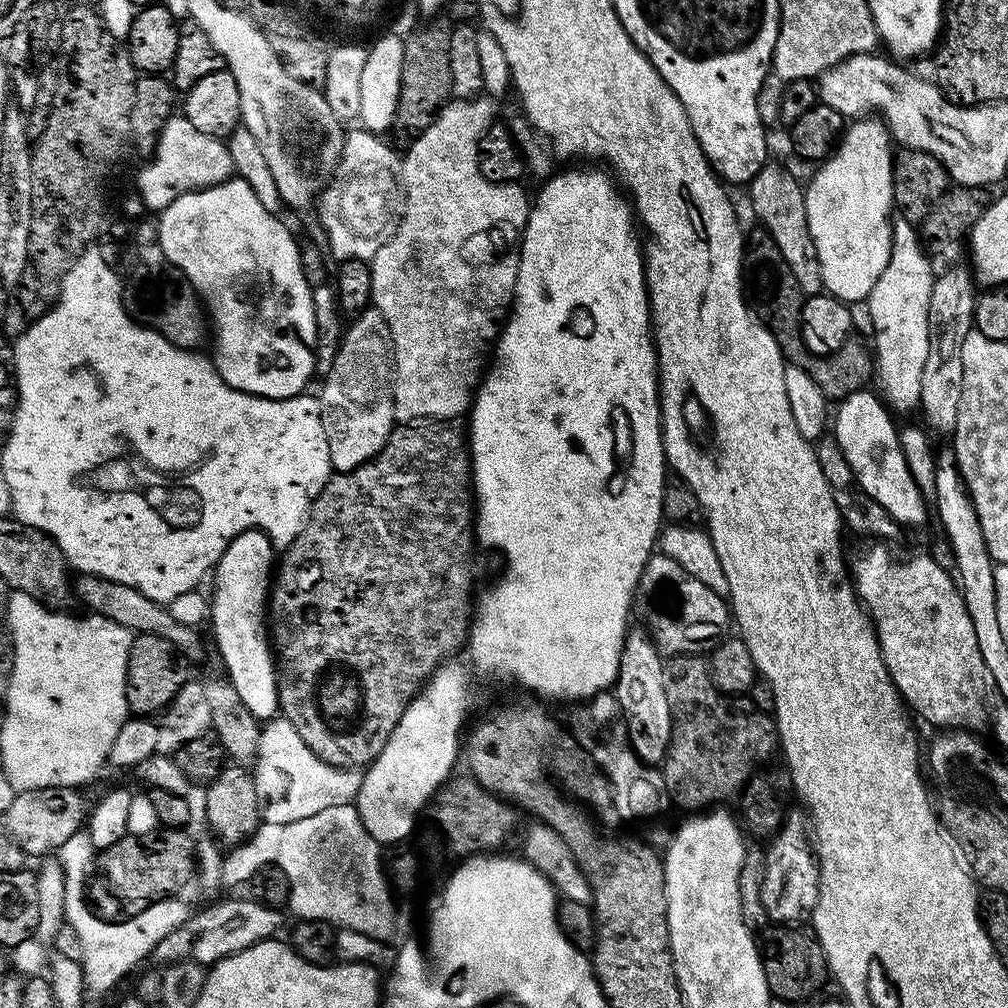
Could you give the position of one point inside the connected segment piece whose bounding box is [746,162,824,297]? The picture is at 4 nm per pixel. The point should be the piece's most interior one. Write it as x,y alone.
777,198

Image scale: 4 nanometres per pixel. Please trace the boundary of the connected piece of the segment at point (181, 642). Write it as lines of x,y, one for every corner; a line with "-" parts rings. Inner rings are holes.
80,574
74,580
74,596
77,601
80,599
88,607
87,611
89,613
104,616
116,624
126,626
129,632
133,634
149,632
174,642
176,649
182,655
187,656
189,661
196,662
196,660
200,660
204,656
204,644
200,641
199,635
201,633
197,629
182,626
182,622
176,621
174,614
170,614
165,605
146,598
144,594
130,586
107,580
101,576

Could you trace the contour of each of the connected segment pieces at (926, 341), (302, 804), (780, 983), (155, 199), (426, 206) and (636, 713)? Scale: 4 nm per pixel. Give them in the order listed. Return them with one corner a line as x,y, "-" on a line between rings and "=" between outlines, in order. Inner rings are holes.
897,215
892,220
892,253
890,262
886,262
886,270
874,282
874,290
870,290
866,307
872,319
872,332
876,335
874,343
874,380
880,383
878,392
886,401
893,413
908,412
919,409
922,394
922,369
926,367
926,354
930,350
930,334
928,333
928,314
930,312
930,294
934,271
928,261
929,253
922,243
921,233
917,225
906,222
906,218
=
283,716
273,717
263,725
259,738
259,750
256,753
252,773
255,778
255,788
258,790
261,821
274,825
274,828
284,827
290,822
298,822
301,818
310,818
311,815
329,809
330,806
353,803
363,780
357,769
334,768
322,762
306,746
301,735
294,730
289,720
=
769,926
763,929
758,947
768,991
775,999
789,1002
808,1000
823,986
824,979
829,979
824,951
811,927
=
173,114
165,122
164,128
161,129
157,138
156,150
152,158
143,166
145,168
136,176
137,189
135,191
144,203
145,209
148,210
152,210
152,208
163,210
170,206
170,202
182,198
182,194
194,192
197,188
209,188
224,180
233,179
234,176
227,143
221,137
202,134
202,130
198,130
194,126
194,122
187,120
183,114
=
477,94
471,98
452,98
448,103
440,109
437,118
434,122
430,122
430,126
426,126
423,132
415,137
416,140
408,148
408,153
405,151
402,156
402,163
400,166
400,183
402,185
402,215
399,217
396,225
396,235
391,236
388,241
378,250
378,254
372,257
370,263
372,265
372,304
380,311
382,318
386,322
386,326
392,335
392,351
394,353
394,380
392,385
392,393
394,394
394,414
397,421
411,422
413,420
439,420
441,422
452,422
457,418
455,416
463,417
465,413
471,409
472,397
476,395
476,389
490,363
490,353
493,351
496,343
496,337
500,335
502,321
507,317
510,311
513,296
516,295
516,279
518,278
518,266
520,265
520,241
524,234
524,228
528,225
528,210
530,207
530,196
527,196
519,187
519,183
513,182
511,184
495,184
486,178
482,178
482,174
478,170
478,142
482,138
482,134
489,128
497,119
496,103
493,97
487,94
=
629,627
624,633
624,645
614,685
616,704
628,727
628,740
636,756
648,766
660,766
668,755
672,737
672,715
666,694
668,680
664,676
665,657
643,627

